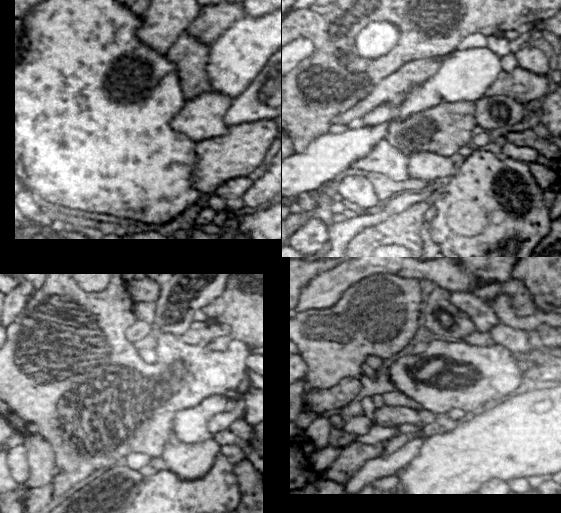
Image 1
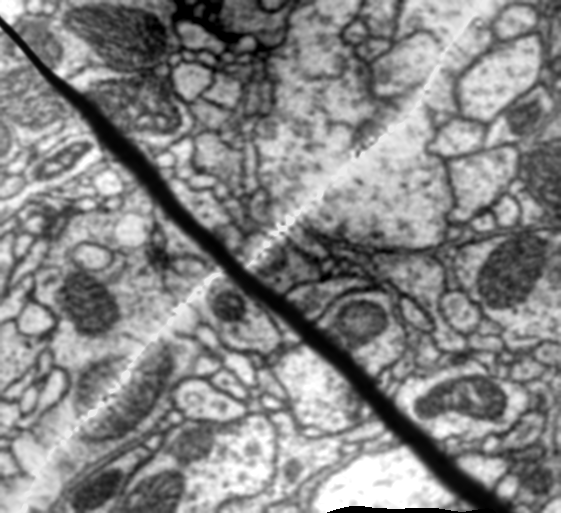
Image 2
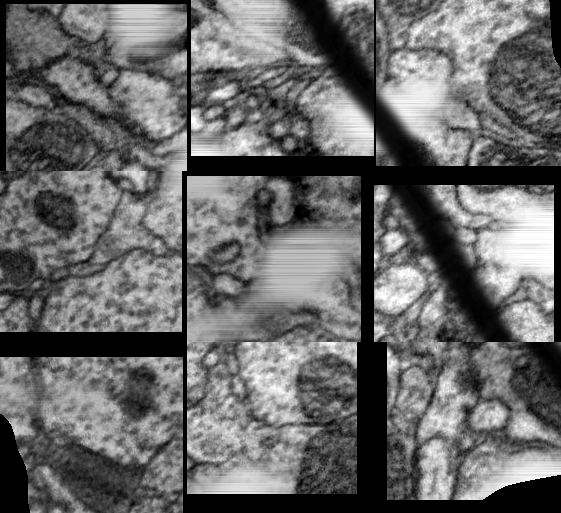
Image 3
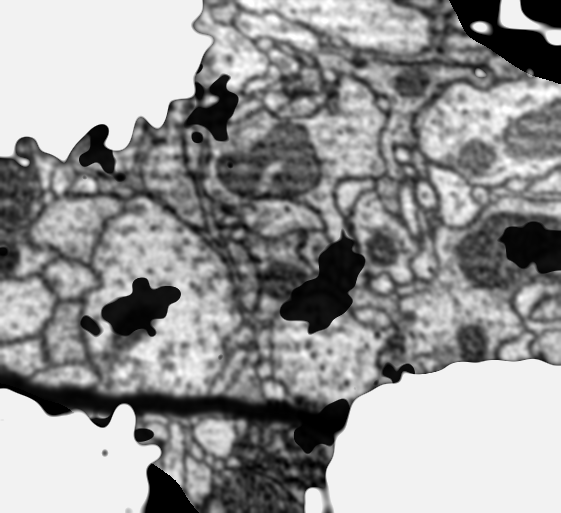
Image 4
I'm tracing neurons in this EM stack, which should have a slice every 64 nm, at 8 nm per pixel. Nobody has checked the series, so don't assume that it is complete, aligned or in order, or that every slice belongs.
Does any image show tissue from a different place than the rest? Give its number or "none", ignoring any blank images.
3

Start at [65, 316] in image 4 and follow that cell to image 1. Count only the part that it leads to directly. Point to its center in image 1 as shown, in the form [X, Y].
[191, 56]

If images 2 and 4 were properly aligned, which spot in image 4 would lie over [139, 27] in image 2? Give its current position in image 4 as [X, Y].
[241, 510]

